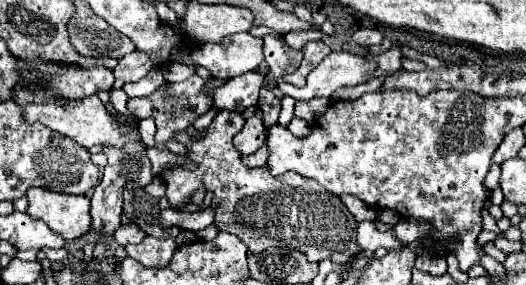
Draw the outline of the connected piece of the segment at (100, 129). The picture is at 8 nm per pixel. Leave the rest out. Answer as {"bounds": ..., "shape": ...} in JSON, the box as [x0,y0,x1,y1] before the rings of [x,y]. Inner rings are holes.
{"bounds":[23,94,141,148],"shape":[[[93,94],[93,96],[87,96],[83,100],[67,100],[67,104],[63,106],[63,98],[55,98],[51,102],[45,102],[45,104],[25,104],[23,106],[23,118],[27,122],[39,122],[63,136],[69,136],[71,140],[75,140],[77,144],[85,146],[85,148],[91,148],[95,144],[113,144],[113,146],[121,146],[121,144],[127,144],[129,140],[141,140],[139,132],[131,132],[129,136],[121,136],[121,132],[117,132],[117,124],[113,124],[105,112],[105,106],[103,102]]]}

